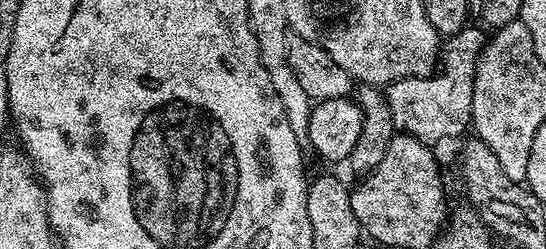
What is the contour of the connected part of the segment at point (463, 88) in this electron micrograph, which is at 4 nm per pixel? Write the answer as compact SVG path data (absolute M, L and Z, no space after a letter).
M468 25L450 36L449 43L455 48L448 55L446 52L445 59L451 62L451 68L444 75L409 77L386 84L385 94L396 132L428 145L436 145L442 139L451 139L471 127L475 70L479 64L479 55L489 38L488 32L482 26L479 27Z

